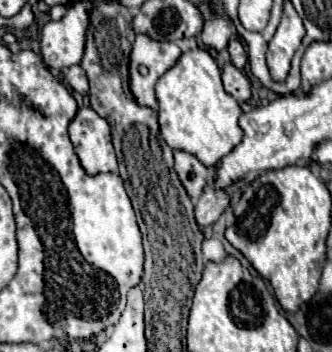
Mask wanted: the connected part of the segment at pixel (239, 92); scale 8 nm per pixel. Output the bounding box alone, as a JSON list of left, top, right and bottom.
[222,64,250,102]

